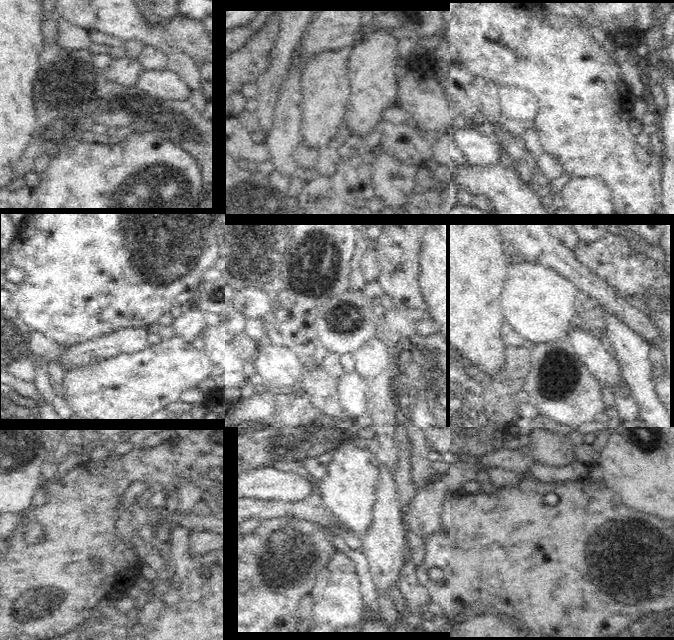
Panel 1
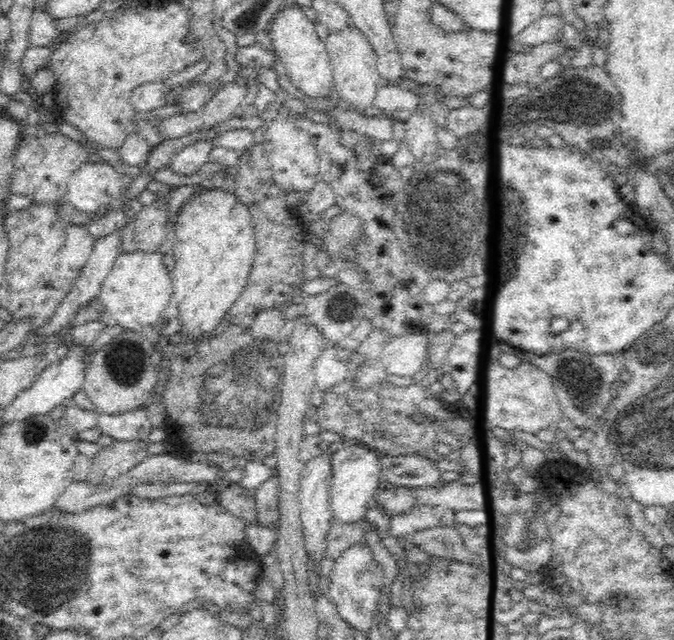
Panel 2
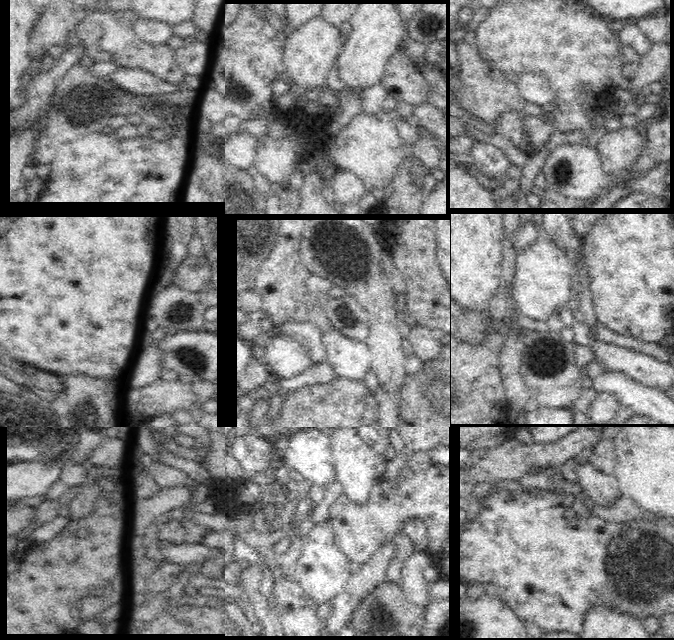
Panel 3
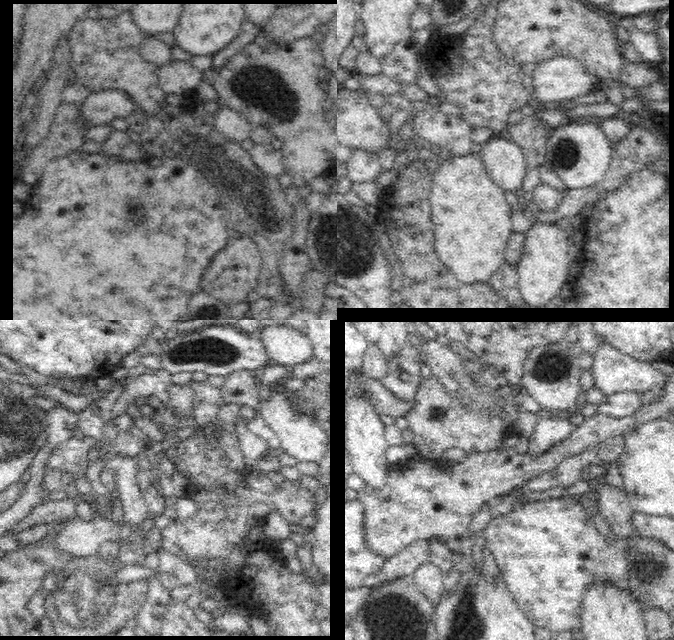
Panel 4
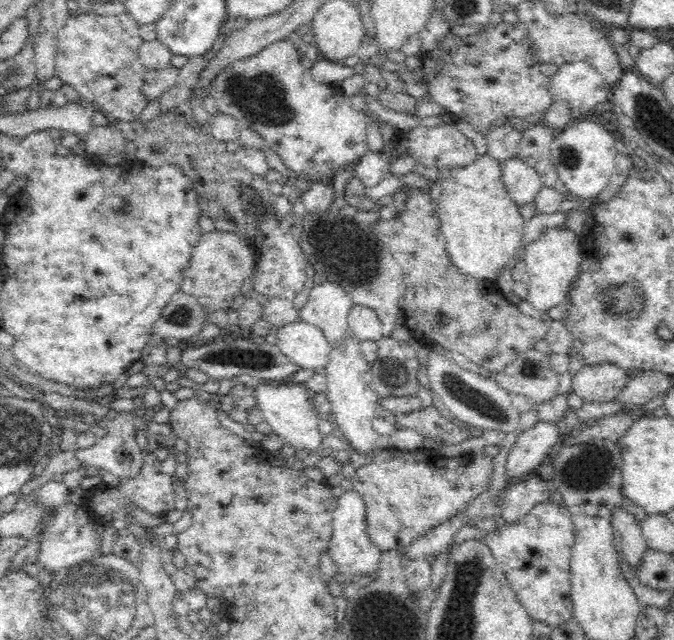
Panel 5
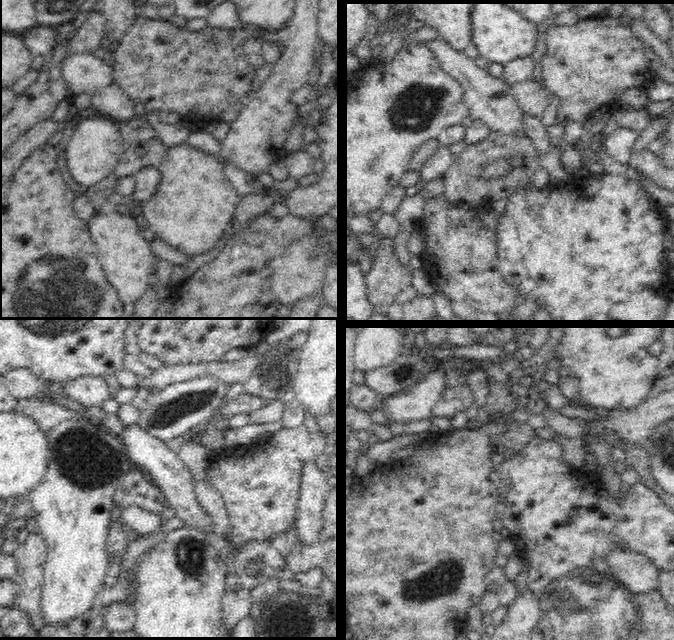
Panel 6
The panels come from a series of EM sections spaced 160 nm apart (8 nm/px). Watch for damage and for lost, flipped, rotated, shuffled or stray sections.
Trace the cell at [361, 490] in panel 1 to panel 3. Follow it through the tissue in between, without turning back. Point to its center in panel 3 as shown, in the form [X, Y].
[309, 453]

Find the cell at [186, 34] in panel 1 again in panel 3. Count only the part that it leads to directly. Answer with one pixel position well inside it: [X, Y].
[231, 68]

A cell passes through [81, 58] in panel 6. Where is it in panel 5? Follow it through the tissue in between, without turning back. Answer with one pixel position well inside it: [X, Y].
[577, 84]

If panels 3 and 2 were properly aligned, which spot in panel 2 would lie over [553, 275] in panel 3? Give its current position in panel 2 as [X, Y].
[122, 279]

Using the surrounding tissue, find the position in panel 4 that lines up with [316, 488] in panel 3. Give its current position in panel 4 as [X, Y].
[319, 489]

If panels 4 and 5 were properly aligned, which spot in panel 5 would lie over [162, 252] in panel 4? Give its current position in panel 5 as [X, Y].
[150, 248]

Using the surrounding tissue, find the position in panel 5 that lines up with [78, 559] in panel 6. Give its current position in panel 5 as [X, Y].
[594, 562]

